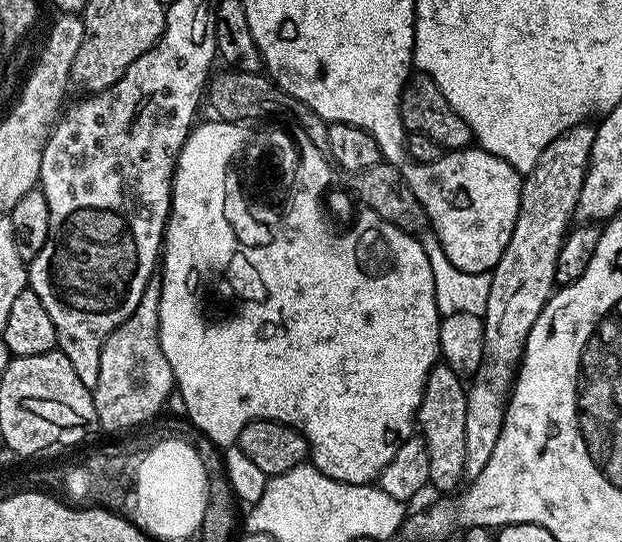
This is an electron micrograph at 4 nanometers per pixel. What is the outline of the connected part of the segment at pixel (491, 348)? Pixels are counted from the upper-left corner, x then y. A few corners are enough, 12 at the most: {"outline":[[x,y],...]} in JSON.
{"outline":[[595,125],[523,175],[466,386],[465,475],[486,468],[554,293]]}

